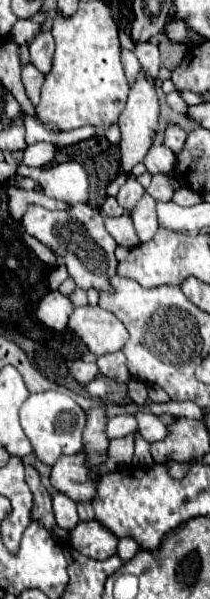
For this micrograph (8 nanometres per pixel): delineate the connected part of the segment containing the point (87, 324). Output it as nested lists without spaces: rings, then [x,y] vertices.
[[[99,305],[77,307],[69,319],[69,327],[95,355],[121,351],[129,339],[125,325],[113,313],[101,309]]]

